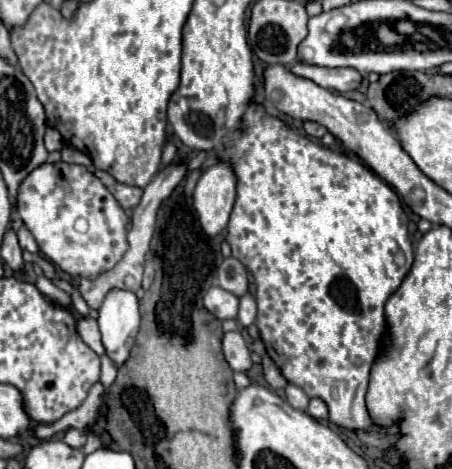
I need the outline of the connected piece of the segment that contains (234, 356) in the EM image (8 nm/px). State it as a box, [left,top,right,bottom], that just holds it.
[223,331,253,373]

